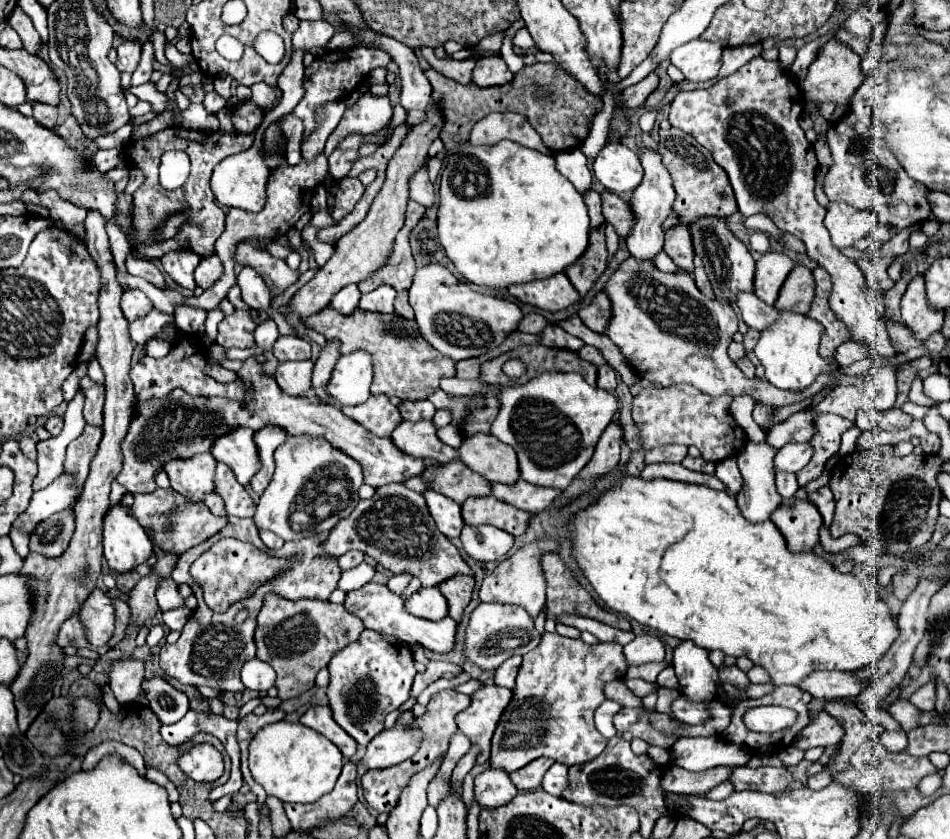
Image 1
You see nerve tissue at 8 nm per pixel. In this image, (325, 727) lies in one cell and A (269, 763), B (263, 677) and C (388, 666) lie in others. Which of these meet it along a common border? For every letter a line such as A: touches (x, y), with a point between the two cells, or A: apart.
A: touches (324, 736)
B: apart
C: touches (340, 725)

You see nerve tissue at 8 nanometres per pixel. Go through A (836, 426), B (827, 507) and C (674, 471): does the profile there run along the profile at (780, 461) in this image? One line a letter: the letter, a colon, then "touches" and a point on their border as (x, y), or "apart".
A: touches (810, 457)
B: apart
C: apart

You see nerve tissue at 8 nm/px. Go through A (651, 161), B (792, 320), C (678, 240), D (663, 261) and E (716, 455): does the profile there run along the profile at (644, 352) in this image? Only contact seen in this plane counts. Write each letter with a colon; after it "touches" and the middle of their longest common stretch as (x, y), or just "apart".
A: touches (641, 258)
B: touches (784, 388)
C: touches (686, 271)
D: touches (663, 270)
E: touches (699, 391)

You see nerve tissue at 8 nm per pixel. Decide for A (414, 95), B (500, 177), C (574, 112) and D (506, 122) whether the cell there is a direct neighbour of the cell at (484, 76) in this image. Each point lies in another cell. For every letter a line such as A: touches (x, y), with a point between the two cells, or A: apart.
A: apart
B: apart
C: touches (494, 85)
D: apart

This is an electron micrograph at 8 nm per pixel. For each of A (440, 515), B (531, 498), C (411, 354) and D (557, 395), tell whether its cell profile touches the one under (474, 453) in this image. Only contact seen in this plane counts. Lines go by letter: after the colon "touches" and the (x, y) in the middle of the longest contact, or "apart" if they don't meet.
A: apart
B: touches (505, 482)
C: apart
D: touches (511, 447)

